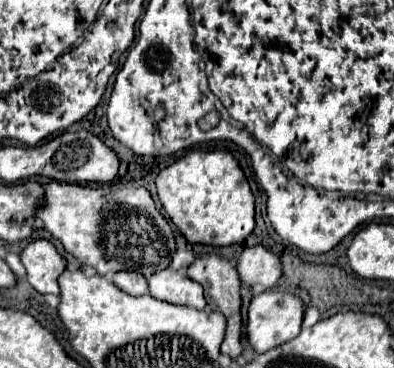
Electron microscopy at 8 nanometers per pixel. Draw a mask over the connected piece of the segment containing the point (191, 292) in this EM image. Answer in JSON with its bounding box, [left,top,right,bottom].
[149,269,205,309]

